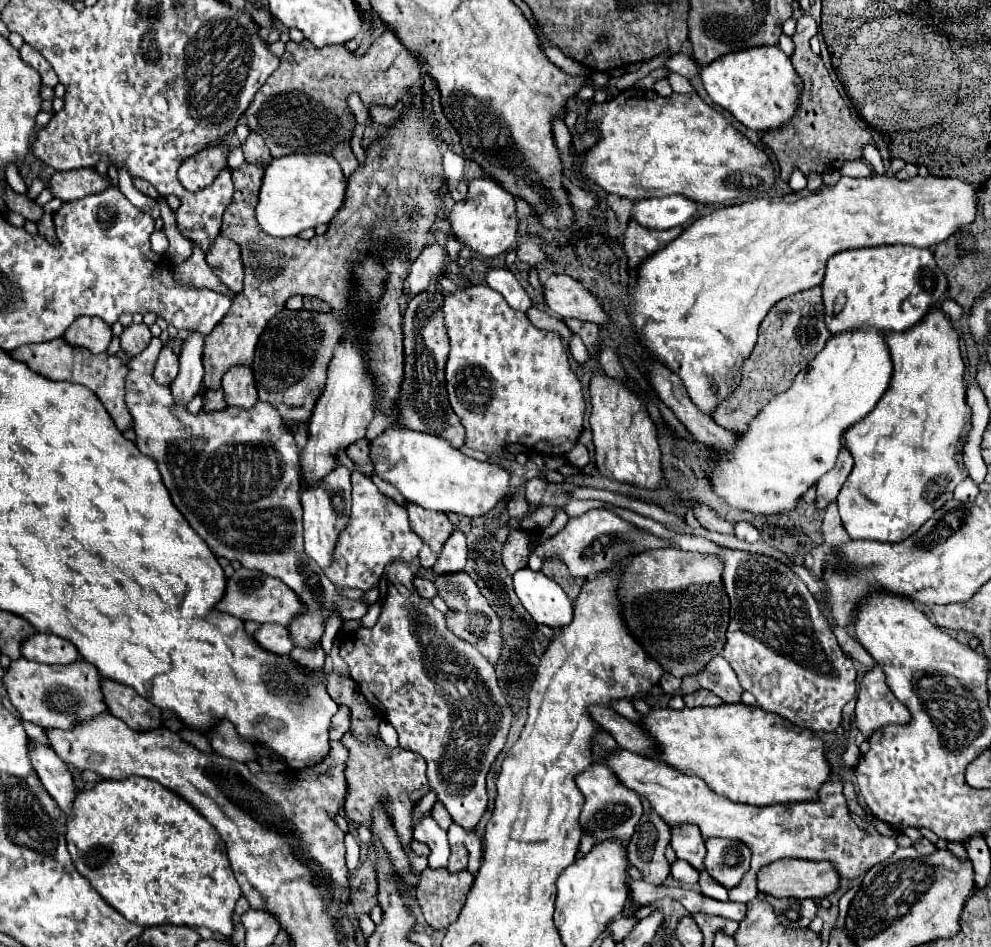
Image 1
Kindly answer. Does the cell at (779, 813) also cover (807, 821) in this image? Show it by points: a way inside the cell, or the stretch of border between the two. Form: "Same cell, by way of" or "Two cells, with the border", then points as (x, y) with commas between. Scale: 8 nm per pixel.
Same cell, by way of (793, 822)

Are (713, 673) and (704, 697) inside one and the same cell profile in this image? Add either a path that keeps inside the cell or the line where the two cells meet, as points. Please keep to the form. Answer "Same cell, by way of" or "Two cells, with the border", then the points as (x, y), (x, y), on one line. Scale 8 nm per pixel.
Two cells, with the border (700, 689), (709, 690), (711, 693), (714, 693), (716, 694), (716, 696), (719, 696), (725, 703)

